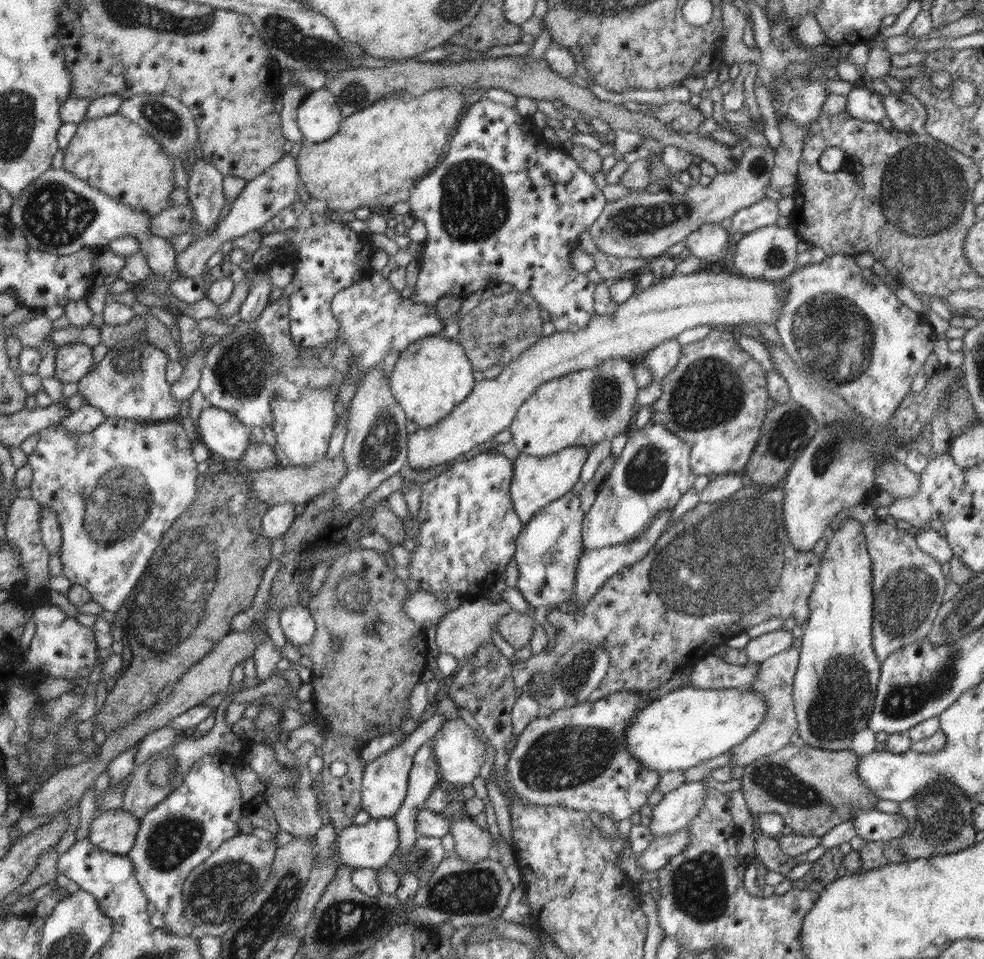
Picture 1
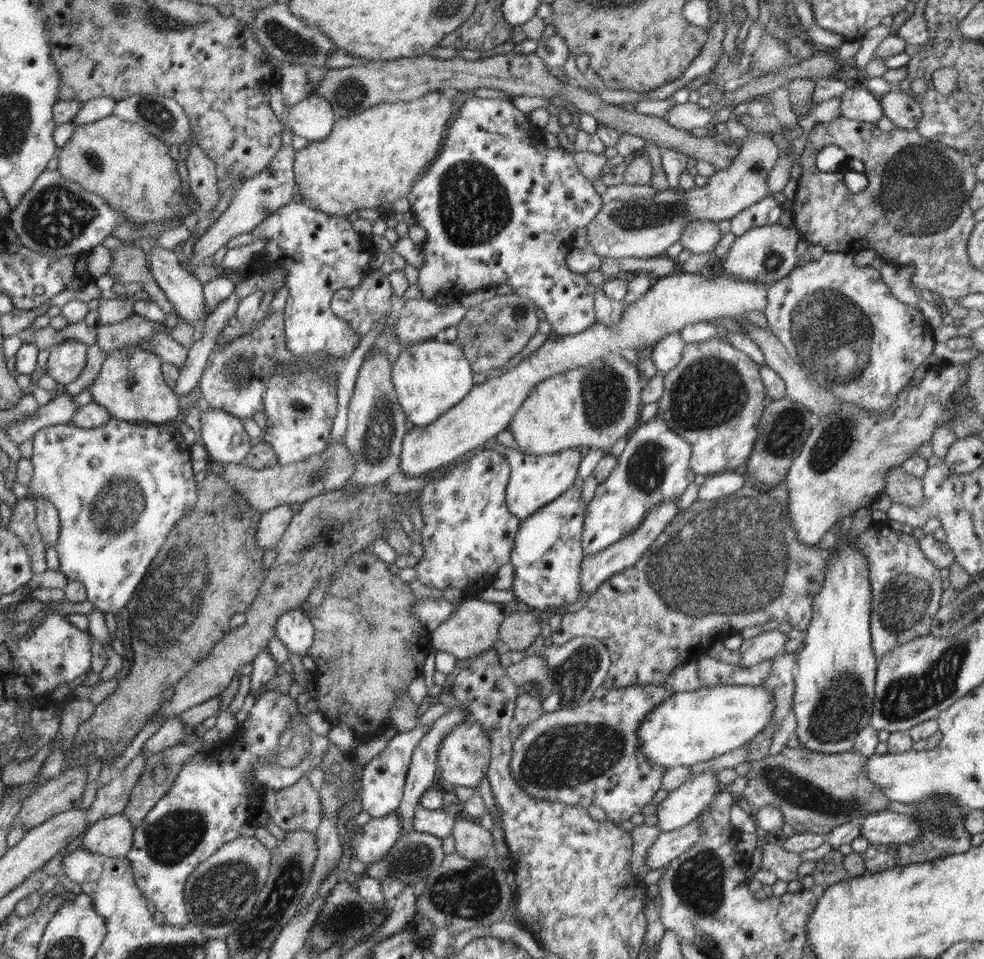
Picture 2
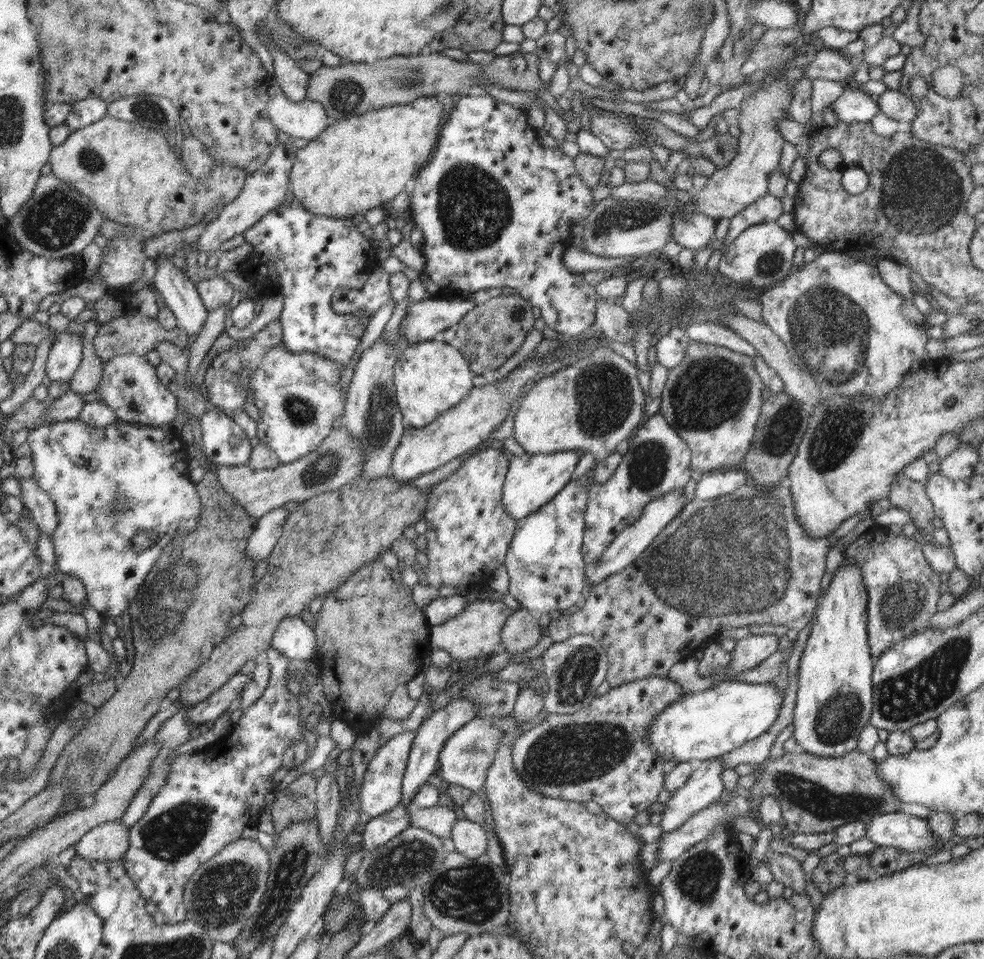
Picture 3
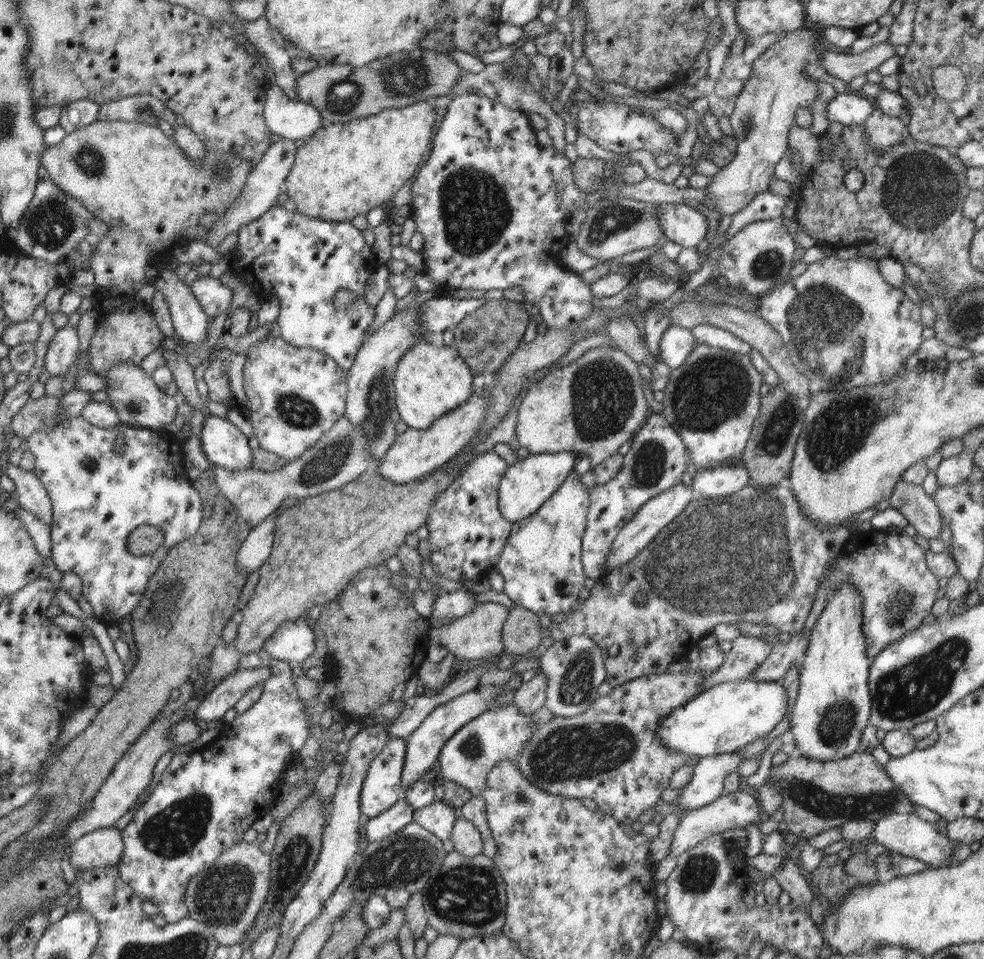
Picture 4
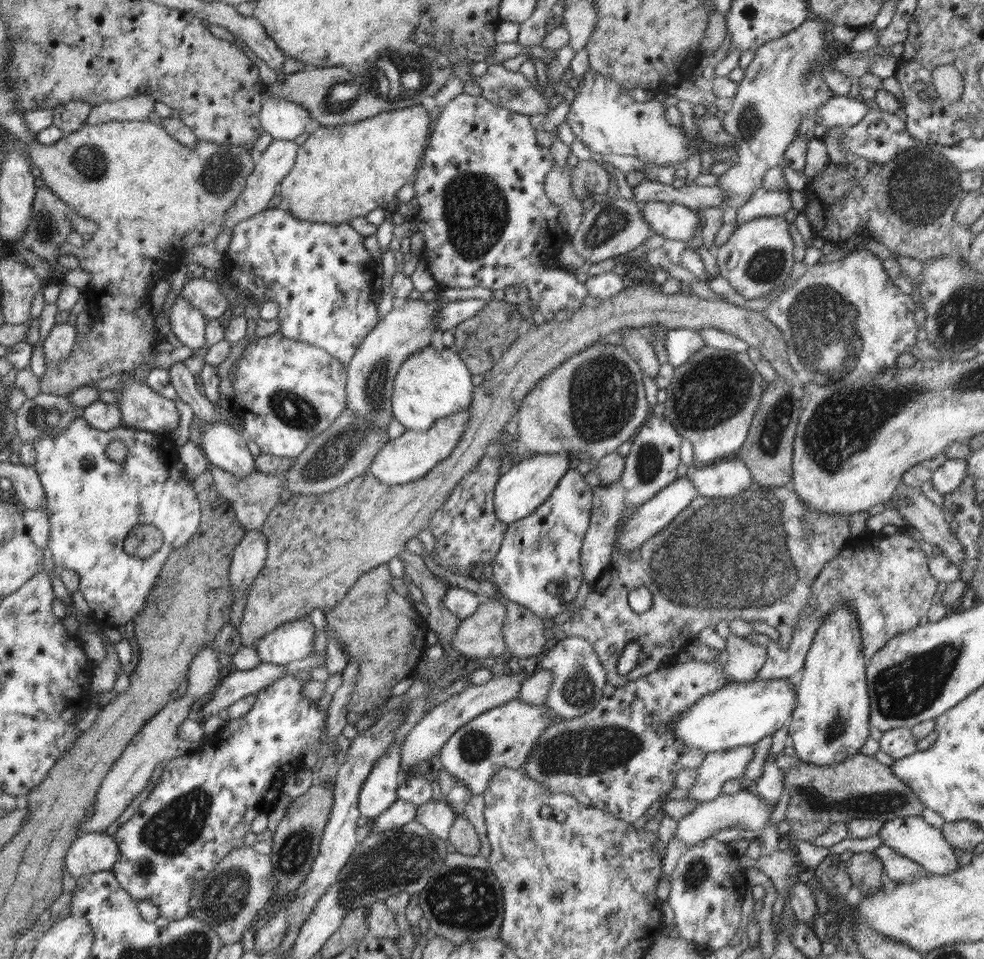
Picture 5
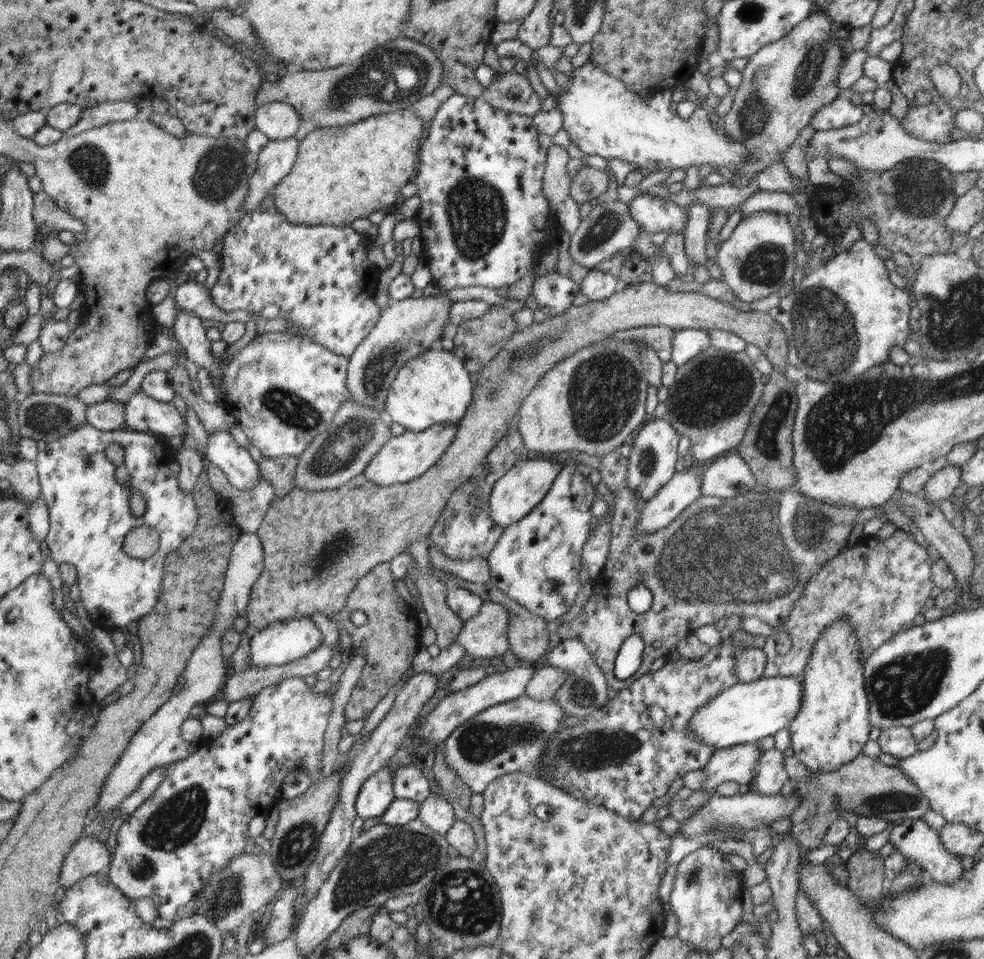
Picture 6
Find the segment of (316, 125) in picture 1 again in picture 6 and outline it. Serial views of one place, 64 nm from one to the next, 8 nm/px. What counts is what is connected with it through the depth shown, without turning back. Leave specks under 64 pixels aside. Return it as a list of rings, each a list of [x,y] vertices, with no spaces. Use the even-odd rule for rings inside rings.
[[[270,102],[256,110],[256,129],[269,140],[295,137],[302,121],[300,113],[292,105],[282,102]]]

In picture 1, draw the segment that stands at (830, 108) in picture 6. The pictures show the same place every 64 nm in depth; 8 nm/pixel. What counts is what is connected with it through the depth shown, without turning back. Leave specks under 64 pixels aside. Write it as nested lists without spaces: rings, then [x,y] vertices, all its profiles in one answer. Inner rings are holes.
[[[857,85],[846,96],[846,111],[863,122],[880,123],[886,118],[880,94],[870,89],[858,88]]]

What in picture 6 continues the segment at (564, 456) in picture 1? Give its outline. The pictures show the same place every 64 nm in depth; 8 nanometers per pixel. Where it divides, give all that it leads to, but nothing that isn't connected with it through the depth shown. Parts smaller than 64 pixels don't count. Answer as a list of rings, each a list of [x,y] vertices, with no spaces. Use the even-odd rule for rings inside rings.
[[[548,457],[537,459],[522,458],[504,476],[500,477],[492,487],[489,496],[490,518],[500,526],[510,526],[524,518],[548,492],[560,469],[568,462],[553,461]]]

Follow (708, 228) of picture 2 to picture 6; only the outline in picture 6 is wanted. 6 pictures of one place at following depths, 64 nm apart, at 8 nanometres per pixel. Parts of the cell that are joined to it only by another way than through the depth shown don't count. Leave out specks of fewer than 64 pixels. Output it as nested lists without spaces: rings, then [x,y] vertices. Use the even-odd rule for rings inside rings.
[[[635,192],[629,198],[628,209],[632,213],[632,220],[636,221],[646,233],[668,232],[683,236],[688,213],[670,201],[650,193]]]

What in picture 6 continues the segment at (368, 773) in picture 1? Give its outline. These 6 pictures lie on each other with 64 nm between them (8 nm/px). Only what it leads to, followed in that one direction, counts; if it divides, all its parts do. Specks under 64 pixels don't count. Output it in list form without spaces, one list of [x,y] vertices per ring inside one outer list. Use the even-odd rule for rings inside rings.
[[[385,764],[376,774],[362,783],[355,809],[364,820],[382,816],[388,805],[396,799],[393,789],[393,771]]]

